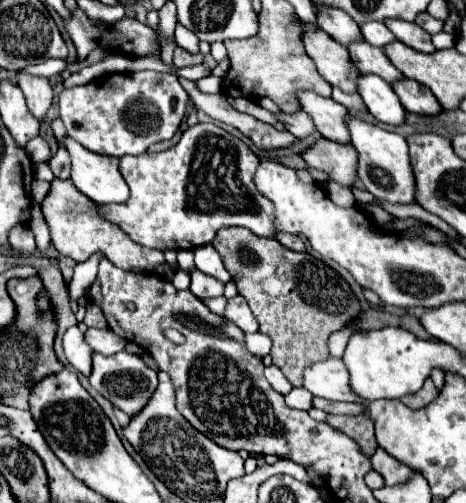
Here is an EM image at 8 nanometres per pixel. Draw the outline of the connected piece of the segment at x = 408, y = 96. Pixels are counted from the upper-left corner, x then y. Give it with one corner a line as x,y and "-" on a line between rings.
404,78
398,84
394,84
394,90
400,96
400,102
404,104
408,112
420,114
420,116
440,116
442,114
440,102
426,86

